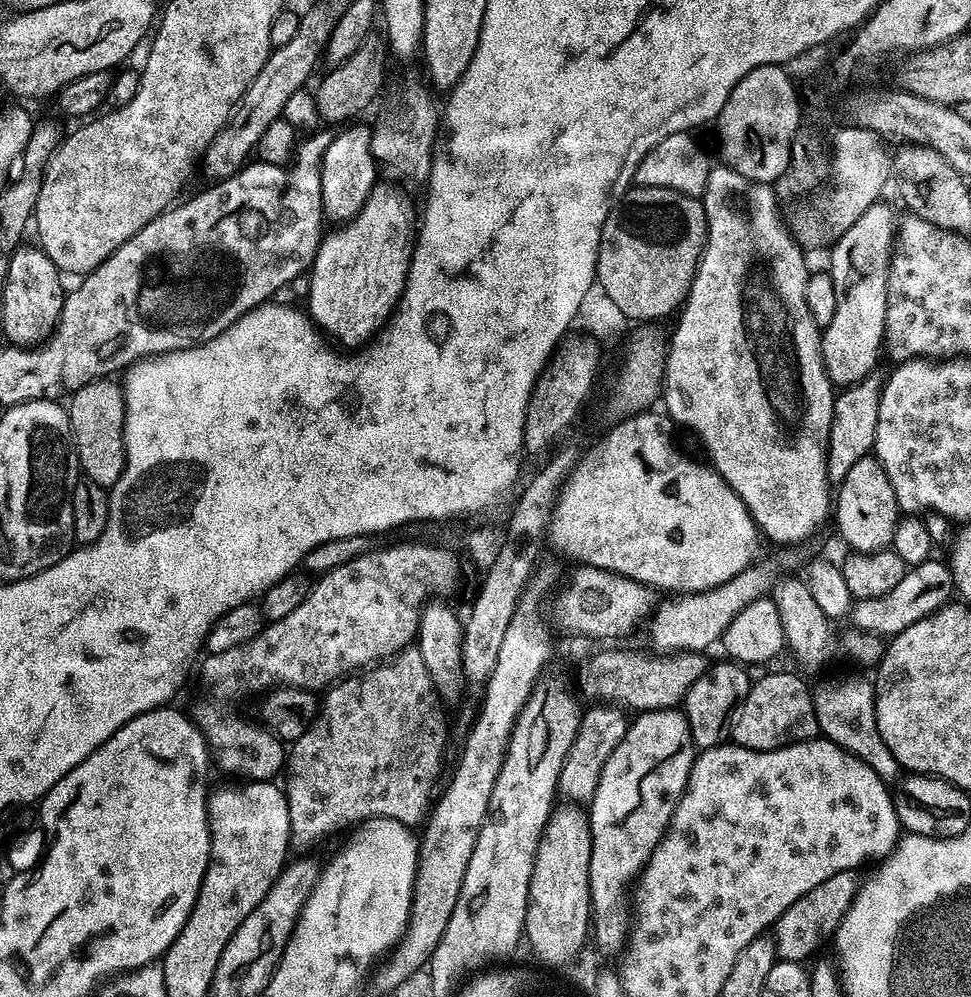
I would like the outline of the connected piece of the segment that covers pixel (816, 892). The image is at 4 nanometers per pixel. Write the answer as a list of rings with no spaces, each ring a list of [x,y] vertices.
[[[855,871],[834,874],[834,878],[826,878],[810,894],[798,898],[794,906],[790,906],[777,918],[774,925],[774,943],[776,955],[780,960],[793,960],[795,962],[808,962],[808,959],[820,948],[823,940],[831,941],[840,927],[844,913],[848,911],[858,891],[858,879]]]

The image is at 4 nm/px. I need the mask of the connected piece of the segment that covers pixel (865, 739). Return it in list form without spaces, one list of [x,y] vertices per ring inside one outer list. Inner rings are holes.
[[[848,676],[845,680],[832,680],[829,684],[815,685],[812,701],[820,732],[827,739],[866,762],[866,766],[870,766],[870,770],[874,770],[874,774],[878,774],[886,782],[892,782],[892,779],[895,781],[901,775],[900,763],[894,758],[894,754],[890,754],[890,746],[882,742],[882,734],[878,734],[876,690],[871,679]]]

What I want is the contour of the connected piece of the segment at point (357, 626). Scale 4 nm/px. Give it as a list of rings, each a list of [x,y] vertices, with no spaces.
[[[424,542],[402,544],[389,552],[370,552],[366,556],[350,558],[344,565],[323,573],[315,581],[302,606],[286,614],[286,618],[271,621],[255,639],[239,644],[234,650],[214,652],[203,657],[204,665],[203,660],[199,665],[200,697],[193,702],[190,716],[211,749],[210,756],[215,767],[217,764],[232,776],[244,776],[240,778],[248,782],[271,781],[285,767],[286,748],[280,737],[259,723],[251,724],[240,717],[240,703],[247,696],[259,697],[269,690],[280,688],[303,688],[319,693],[361,670],[391,661],[411,645],[408,644],[411,640],[413,643],[417,639],[420,615],[430,598],[453,595],[448,588],[436,588],[436,580],[432,580],[432,572],[428,572],[428,556],[424,556],[427,545]]]

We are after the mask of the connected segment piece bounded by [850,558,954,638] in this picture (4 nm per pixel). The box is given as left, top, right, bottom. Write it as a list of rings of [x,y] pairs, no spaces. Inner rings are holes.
[[[929,558],[905,571],[902,582],[878,598],[866,598],[853,603],[850,613],[851,627],[862,632],[871,632],[873,636],[891,638],[897,636],[906,626],[914,626],[923,616],[931,616],[943,608],[954,596],[952,570],[947,563],[937,558]]]

